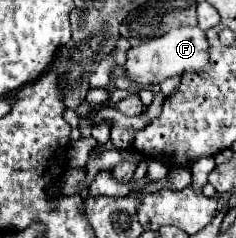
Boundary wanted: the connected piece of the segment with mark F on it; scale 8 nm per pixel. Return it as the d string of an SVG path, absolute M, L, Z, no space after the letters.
M183 26L183 28L173 28L169 30L165 36L155 38L155 40L145 40L139 46L131 48L127 52L127 60L125 60L125 76L141 86L151 86L151 84L159 84L165 78L171 78L173 74L183 74L185 70L201 70L205 66L205 62L209 62L209 54L207 54L207 38L205 32L197 26Z

